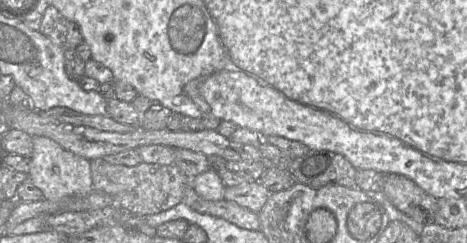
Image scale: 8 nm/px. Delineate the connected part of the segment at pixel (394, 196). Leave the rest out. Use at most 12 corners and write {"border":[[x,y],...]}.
{"border":[[384,174],[381,193],[405,216],[434,224],[436,200],[410,179]]}

